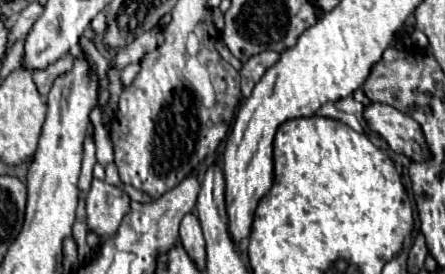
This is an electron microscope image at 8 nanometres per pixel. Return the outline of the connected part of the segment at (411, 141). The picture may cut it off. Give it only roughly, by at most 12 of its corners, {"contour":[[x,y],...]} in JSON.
{"contour":[[369,103],[363,119],[395,153],[429,159],[421,127],[391,105]]}

